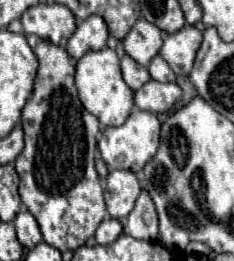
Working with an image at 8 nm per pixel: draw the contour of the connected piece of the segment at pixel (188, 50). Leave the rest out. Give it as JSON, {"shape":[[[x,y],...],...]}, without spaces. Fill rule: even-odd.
{"shape":[[[185,24],[181,30],[165,34],[159,54],[165,58],[165,62],[175,74],[189,74],[193,68],[195,54],[201,46],[201,38],[201,30],[197,30],[191,24]]]}

